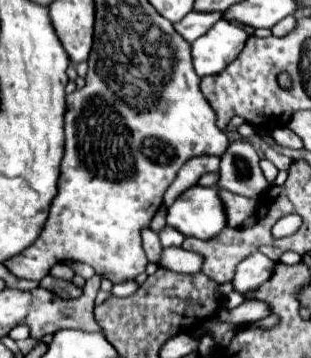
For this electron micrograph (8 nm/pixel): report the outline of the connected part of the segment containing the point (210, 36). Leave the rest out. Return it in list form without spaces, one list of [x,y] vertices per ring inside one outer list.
[[[228,20],[216,22],[208,34],[200,36],[192,42],[192,60],[198,76],[210,76],[222,72],[232,60],[238,58],[244,44],[248,40],[248,32]]]

